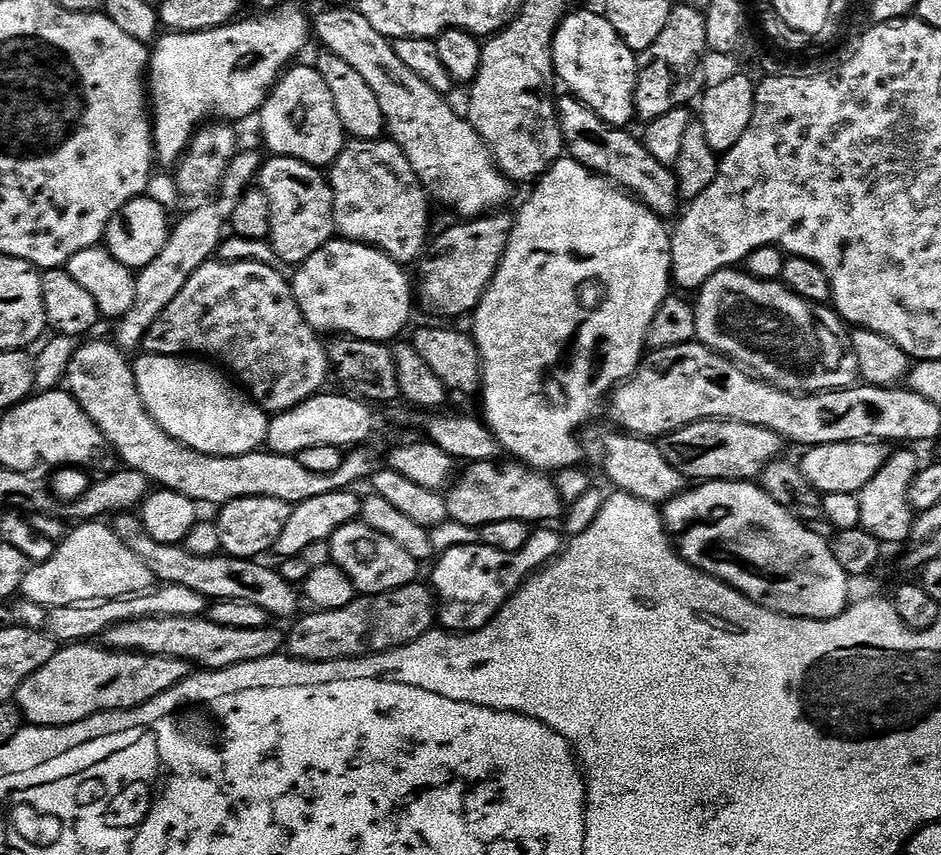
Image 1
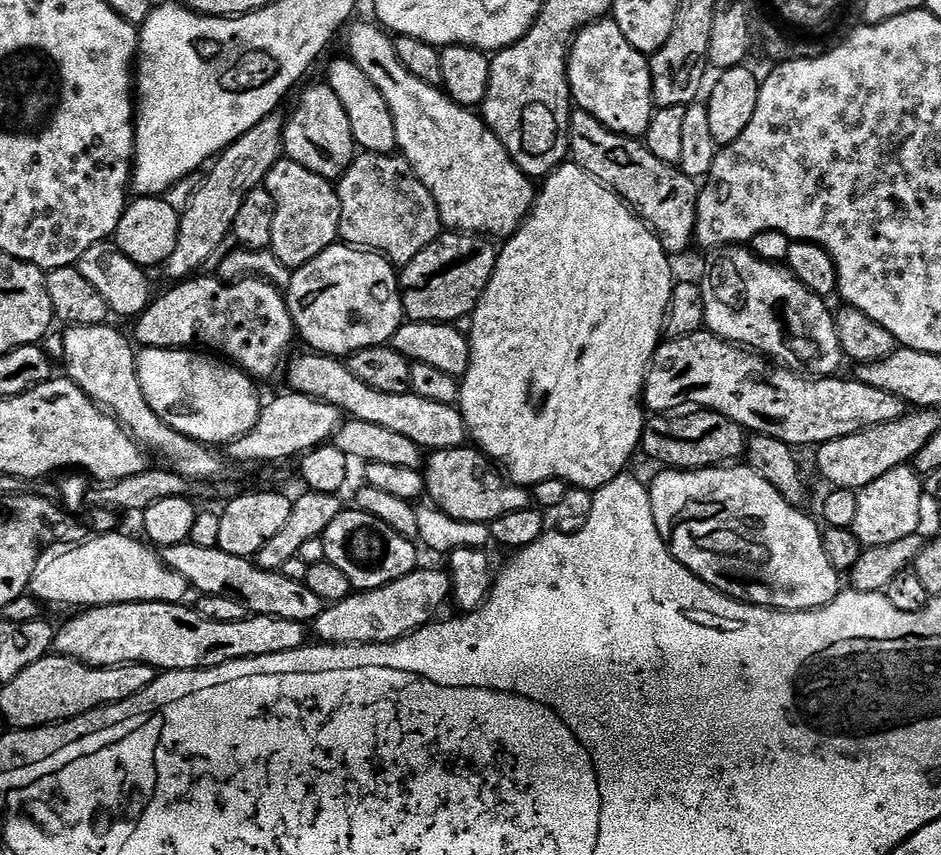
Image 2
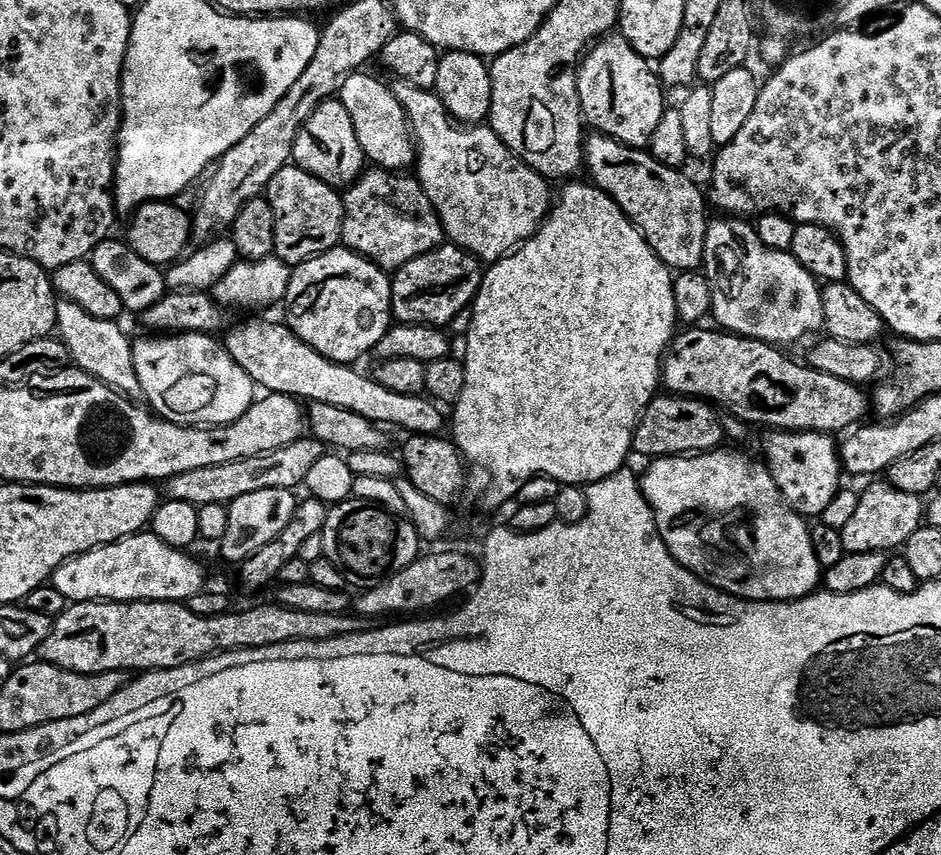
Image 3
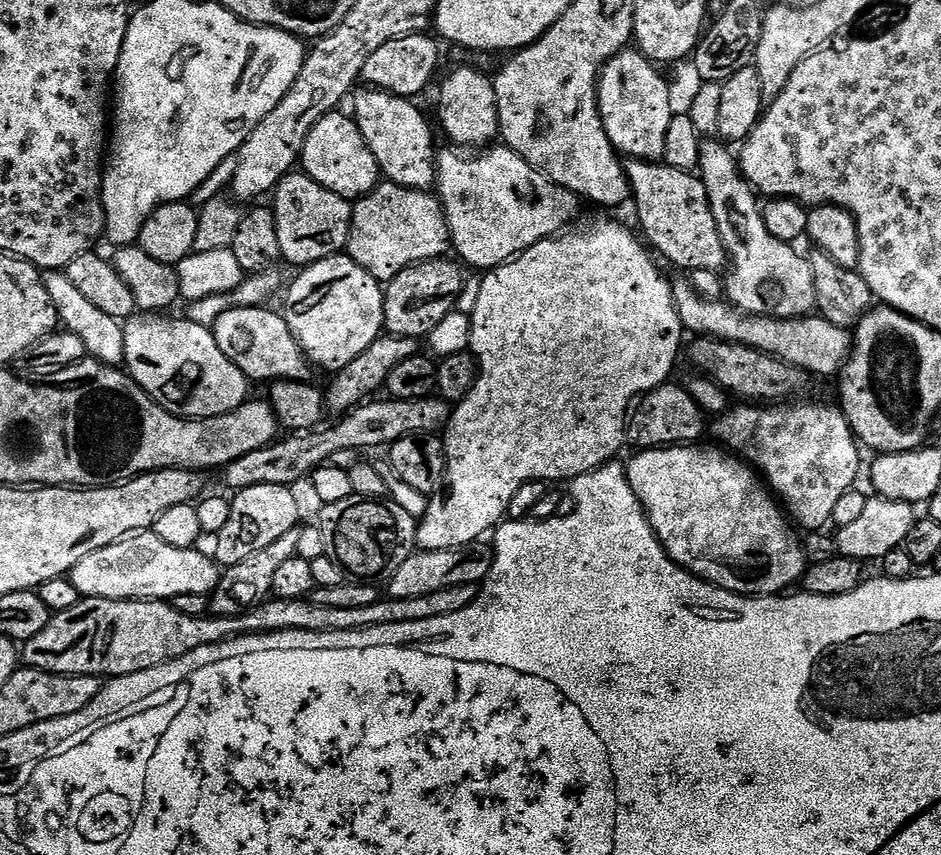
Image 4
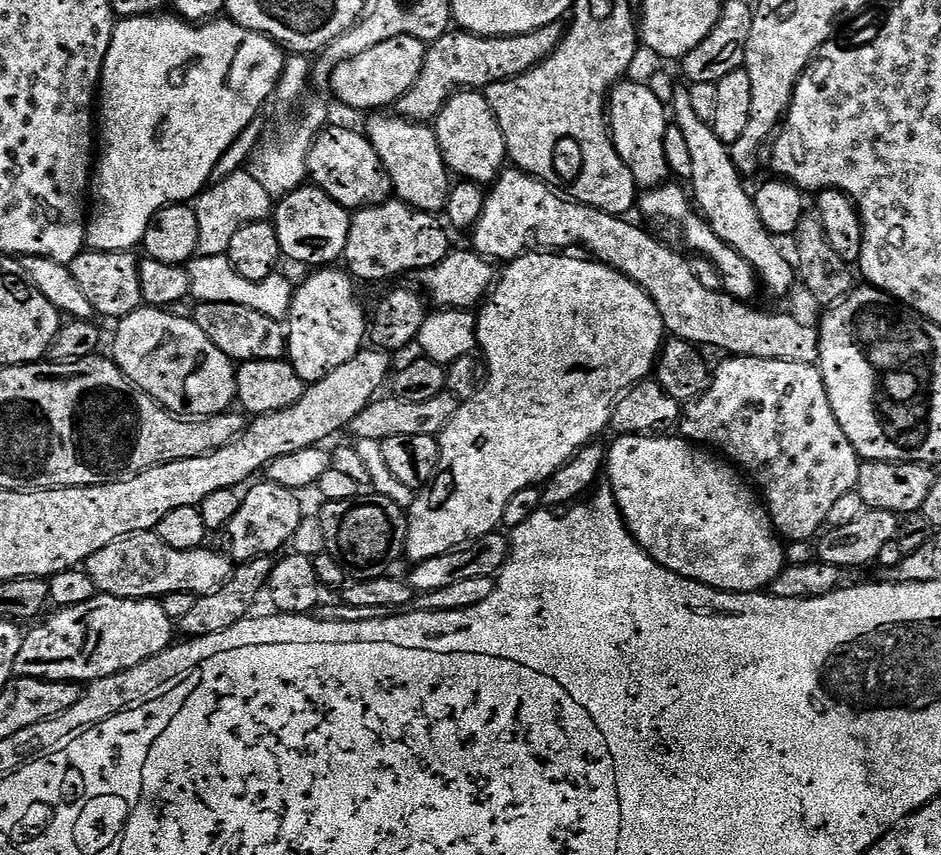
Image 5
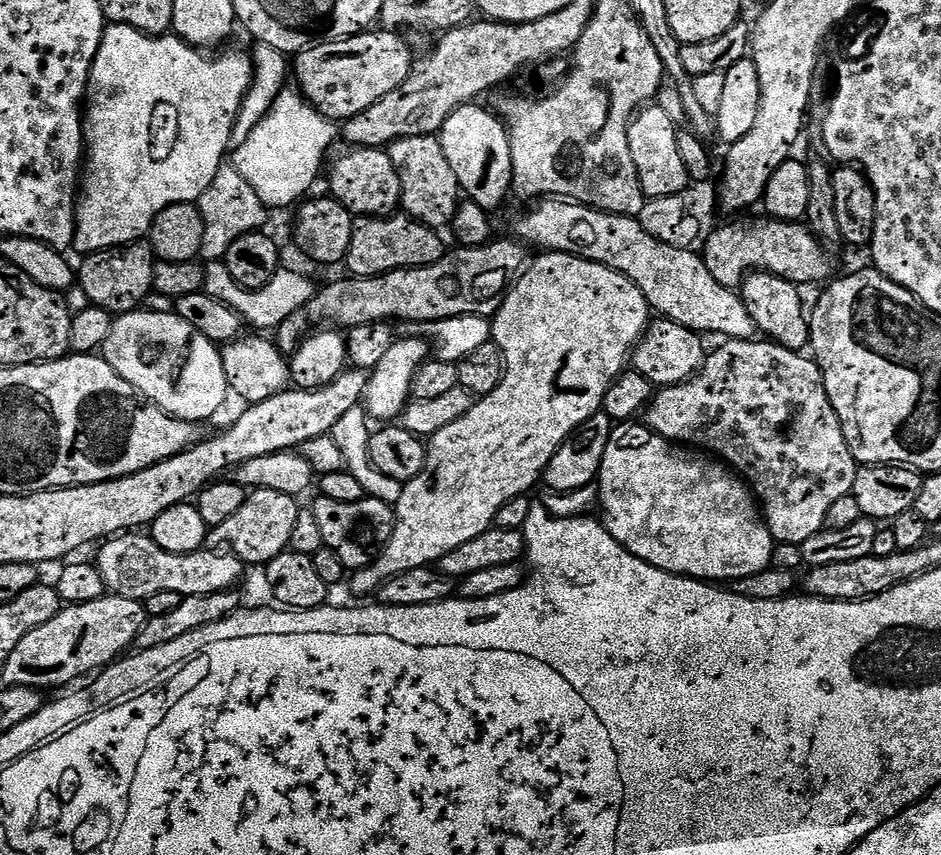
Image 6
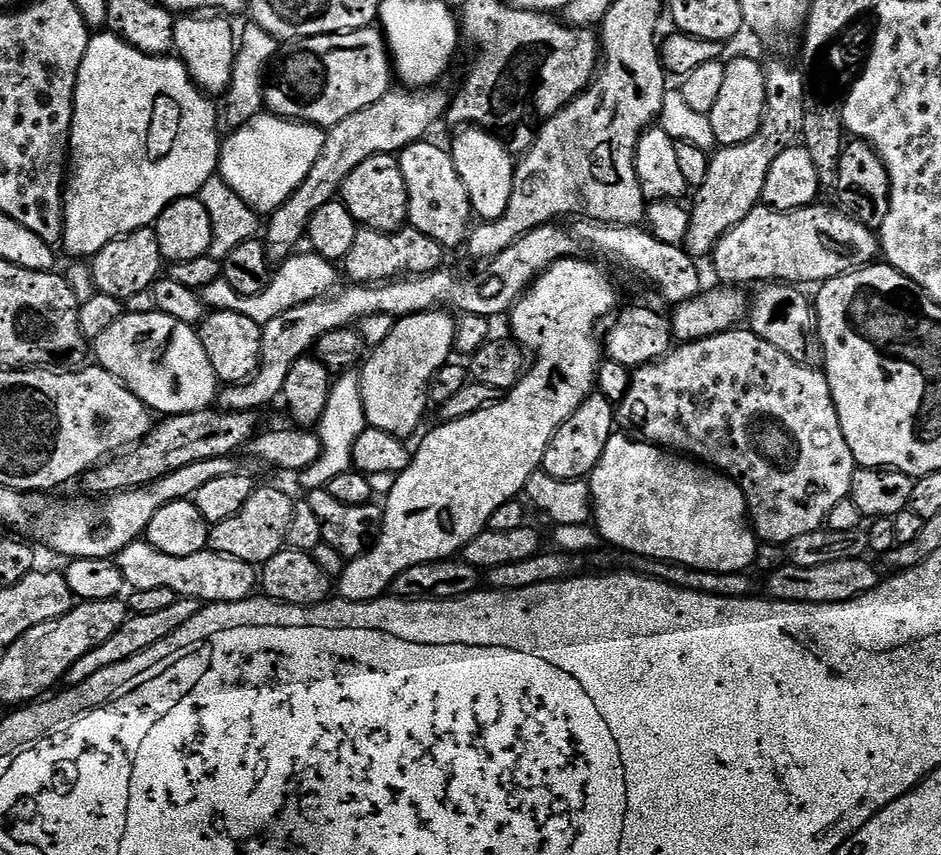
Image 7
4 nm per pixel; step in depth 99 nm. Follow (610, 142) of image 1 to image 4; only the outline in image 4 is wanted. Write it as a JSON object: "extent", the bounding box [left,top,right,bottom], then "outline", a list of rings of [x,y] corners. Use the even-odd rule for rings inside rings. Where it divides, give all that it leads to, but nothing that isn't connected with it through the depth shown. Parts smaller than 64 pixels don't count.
{"extent":[624,159,729,274],"outline":[[[633,159],[624,164],[624,174],[628,178],[631,203],[636,203],[639,231],[653,249],[656,247],[674,267],[685,268],[689,273],[710,270],[720,274],[729,267],[728,251],[718,234],[699,175],[674,170],[663,162]]]}

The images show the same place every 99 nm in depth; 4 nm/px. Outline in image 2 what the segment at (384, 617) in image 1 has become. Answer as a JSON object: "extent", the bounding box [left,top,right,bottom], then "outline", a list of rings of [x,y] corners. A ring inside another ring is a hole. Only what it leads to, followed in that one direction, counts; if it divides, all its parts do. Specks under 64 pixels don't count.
{"extent":[314,566,452,644],"outline":[[[417,566],[410,574],[386,586],[378,586],[365,592],[356,590],[352,595],[342,598],[342,602],[327,605],[314,622],[314,636],[321,644],[389,644],[401,640],[404,636],[411,636],[419,628],[433,623],[441,615],[440,607],[446,602],[449,603],[451,595],[452,577],[447,571],[439,572],[436,568]]]}

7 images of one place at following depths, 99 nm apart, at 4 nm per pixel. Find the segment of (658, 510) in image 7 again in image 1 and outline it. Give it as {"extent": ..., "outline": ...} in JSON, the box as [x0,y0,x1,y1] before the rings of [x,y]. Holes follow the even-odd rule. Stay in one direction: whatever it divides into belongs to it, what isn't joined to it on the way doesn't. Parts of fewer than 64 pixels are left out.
{"extent":[662,480,850,620],"outline":[[[706,480],[669,500],[663,505],[662,515],[669,537],[689,566],[726,582],[754,603],[783,616],[797,616],[807,620],[838,618],[838,614],[848,609],[850,577],[842,570],[842,566],[838,566],[838,558],[834,558],[831,543],[782,510],[782,506],[778,506],[770,494],[760,489],[759,483],[747,480]]]}

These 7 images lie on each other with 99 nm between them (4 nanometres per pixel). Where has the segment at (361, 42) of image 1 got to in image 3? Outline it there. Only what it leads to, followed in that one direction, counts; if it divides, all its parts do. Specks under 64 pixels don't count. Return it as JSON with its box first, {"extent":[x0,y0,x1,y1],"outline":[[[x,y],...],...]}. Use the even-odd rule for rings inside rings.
{"extent":[398,86,554,262],"outline":[[[411,86],[401,89],[398,95],[408,111],[408,122],[418,149],[414,172],[424,193],[436,207],[445,237],[464,251],[474,254],[481,262],[503,260],[531,240],[544,227],[554,207],[553,185],[525,160],[515,156],[491,126],[469,126],[453,120],[435,91]]]}

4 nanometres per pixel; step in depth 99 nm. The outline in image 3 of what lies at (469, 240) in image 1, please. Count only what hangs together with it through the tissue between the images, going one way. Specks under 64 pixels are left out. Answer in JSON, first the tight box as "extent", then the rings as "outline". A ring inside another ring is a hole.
{"extent":[392,242,485,326],"outline":[[[445,242],[435,252],[427,252],[402,266],[392,276],[392,315],[402,324],[448,326],[475,300],[484,281],[485,265],[474,254],[451,242]]]}

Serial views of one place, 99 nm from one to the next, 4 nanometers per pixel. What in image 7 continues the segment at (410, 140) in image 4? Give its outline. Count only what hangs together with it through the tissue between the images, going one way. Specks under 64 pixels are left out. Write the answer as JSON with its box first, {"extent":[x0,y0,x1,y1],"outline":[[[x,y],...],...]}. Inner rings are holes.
{"extent":[398,143,474,250],"outline":[[[428,143],[408,144],[398,154],[408,191],[408,224],[434,238],[445,250],[452,250],[467,241],[474,224],[470,194],[466,194],[466,186],[458,178],[451,151]]]}

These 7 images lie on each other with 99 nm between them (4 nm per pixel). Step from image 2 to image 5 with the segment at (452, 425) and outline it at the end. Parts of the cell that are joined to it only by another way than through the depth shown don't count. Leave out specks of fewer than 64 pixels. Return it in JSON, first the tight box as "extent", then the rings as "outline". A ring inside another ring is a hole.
{"extent":[194,302,288,362],"outline":[[[226,302],[197,303],[194,308],[194,319],[198,330],[222,350],[233,362],[245,360],[279,360],[285,355],[288,347],[286,328],[274,318],[266,318],[266,314],[258,314],[258,310],[250,310],[246,306],[234,306]]]}

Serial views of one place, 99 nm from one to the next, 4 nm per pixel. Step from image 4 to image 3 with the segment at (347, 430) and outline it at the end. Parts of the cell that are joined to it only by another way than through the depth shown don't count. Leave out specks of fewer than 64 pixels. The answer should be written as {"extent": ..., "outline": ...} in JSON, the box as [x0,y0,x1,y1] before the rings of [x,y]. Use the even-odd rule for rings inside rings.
{"extent":[166,438,326,508],"outline":[[[301,438],[274,450],[270,454],[258,454],[254,458],[242,458],[238,462],[226,462],[222,466],[204,466],[202,470],[186,470],[186,474],[172,476],[166,482],[167,499],[190,502],[197,508],[211,504],[229,505],[254,490],[293,490],[304,483],[306,474],[326,455],[325,445],[315,438]]]}

